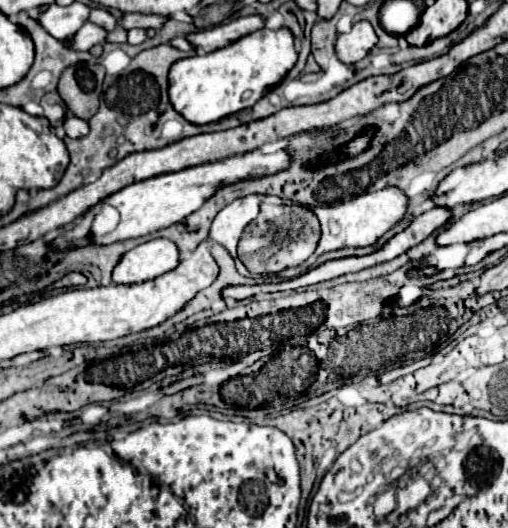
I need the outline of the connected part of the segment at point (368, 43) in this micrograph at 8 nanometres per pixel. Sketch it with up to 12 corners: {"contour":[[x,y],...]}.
{"contour":[[356,22],[336,40],[336,56],[356,64],[378,38],[370,22]]}

